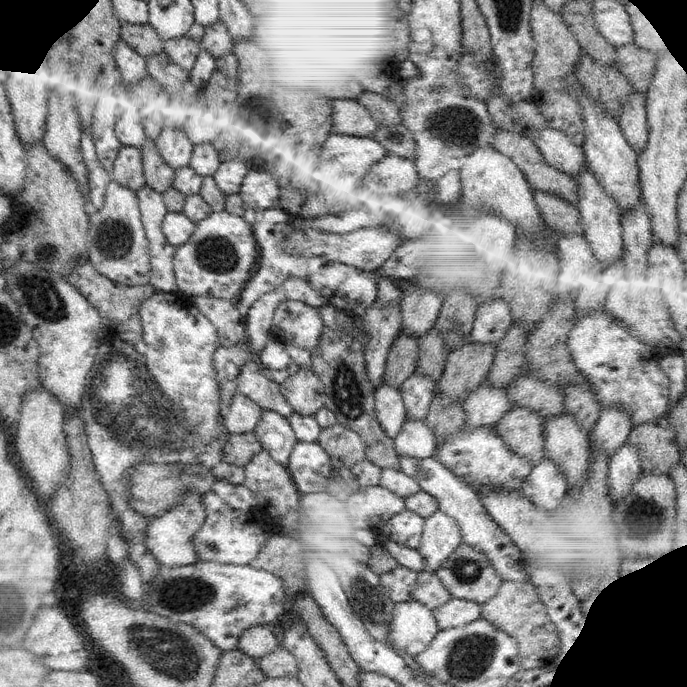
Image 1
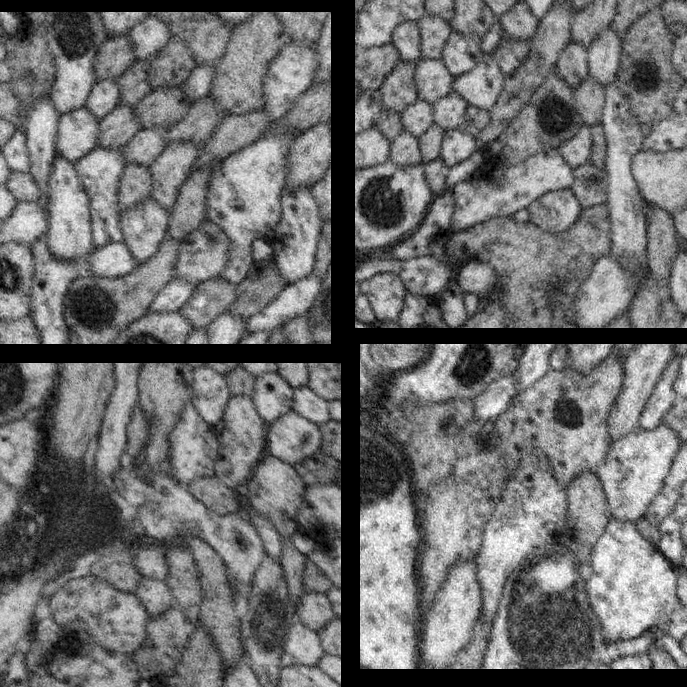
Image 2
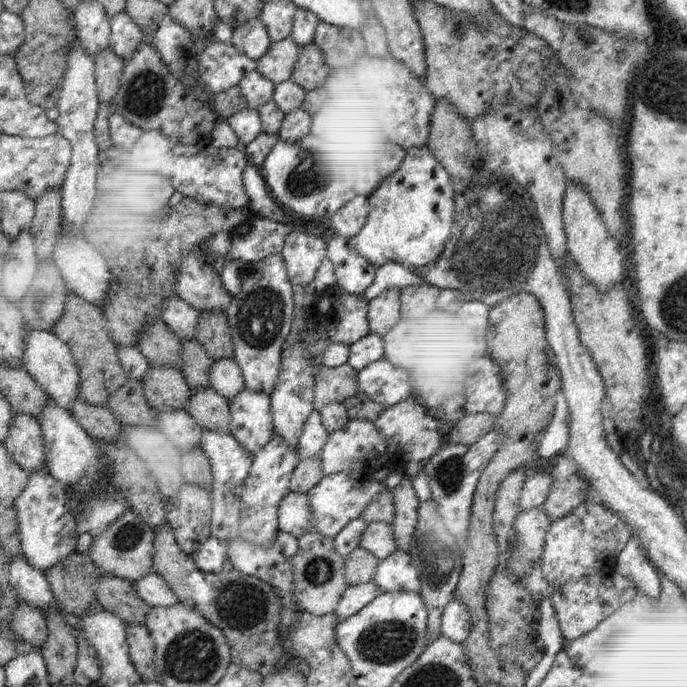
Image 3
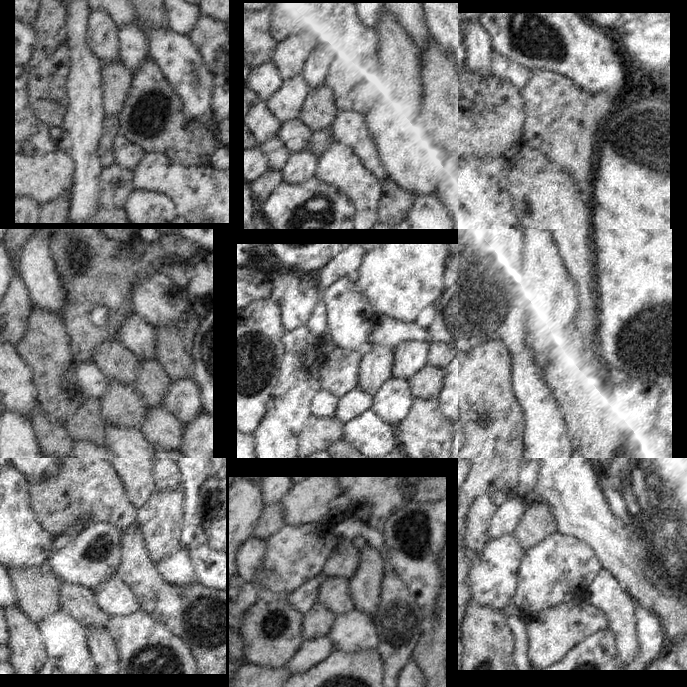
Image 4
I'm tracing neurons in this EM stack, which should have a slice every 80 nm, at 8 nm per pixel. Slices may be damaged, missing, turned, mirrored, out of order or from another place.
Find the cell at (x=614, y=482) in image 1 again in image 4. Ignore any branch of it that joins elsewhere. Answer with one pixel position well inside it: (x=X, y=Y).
(x=114, y=598)

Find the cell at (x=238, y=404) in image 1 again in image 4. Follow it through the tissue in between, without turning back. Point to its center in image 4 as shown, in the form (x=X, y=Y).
(x=412, y=356)

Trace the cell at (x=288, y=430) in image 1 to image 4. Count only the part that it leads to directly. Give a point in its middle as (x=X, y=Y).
(x=393, y=403)

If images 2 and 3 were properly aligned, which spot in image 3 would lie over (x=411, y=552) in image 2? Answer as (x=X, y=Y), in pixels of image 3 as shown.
(x=628, y=162)

